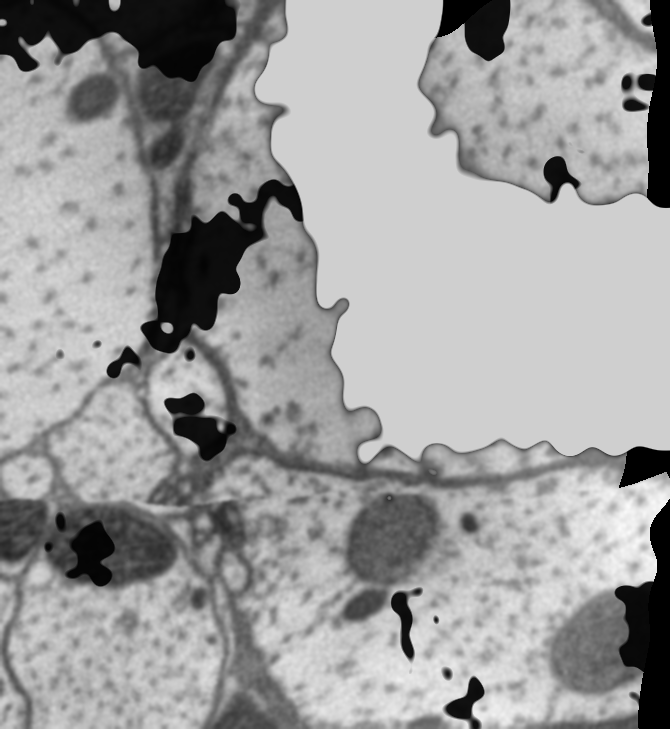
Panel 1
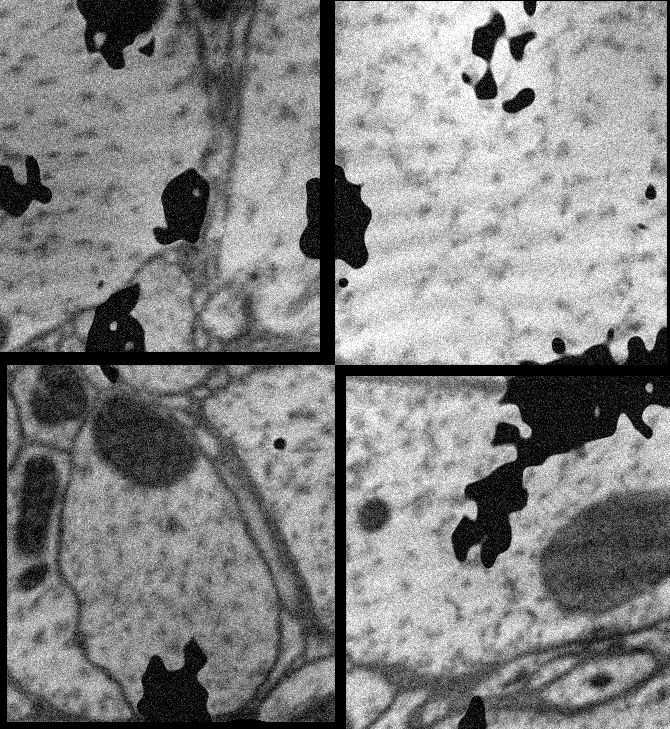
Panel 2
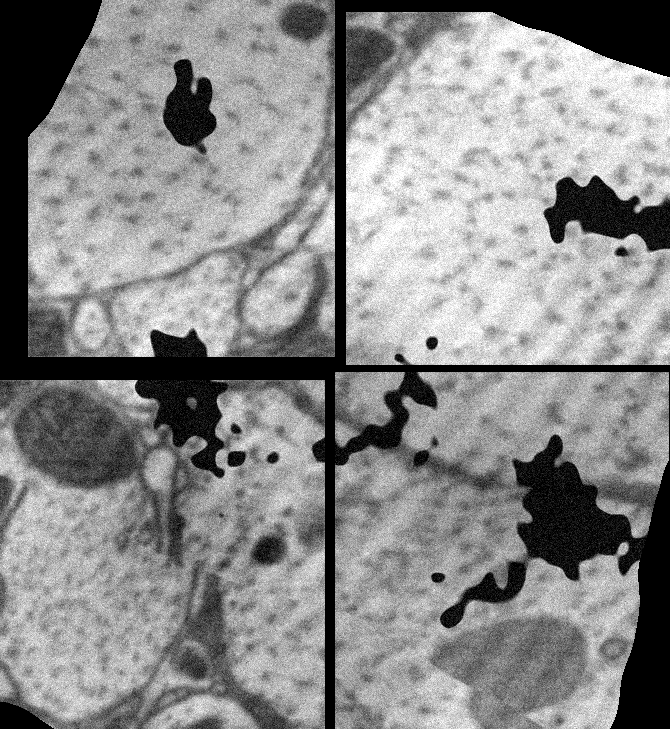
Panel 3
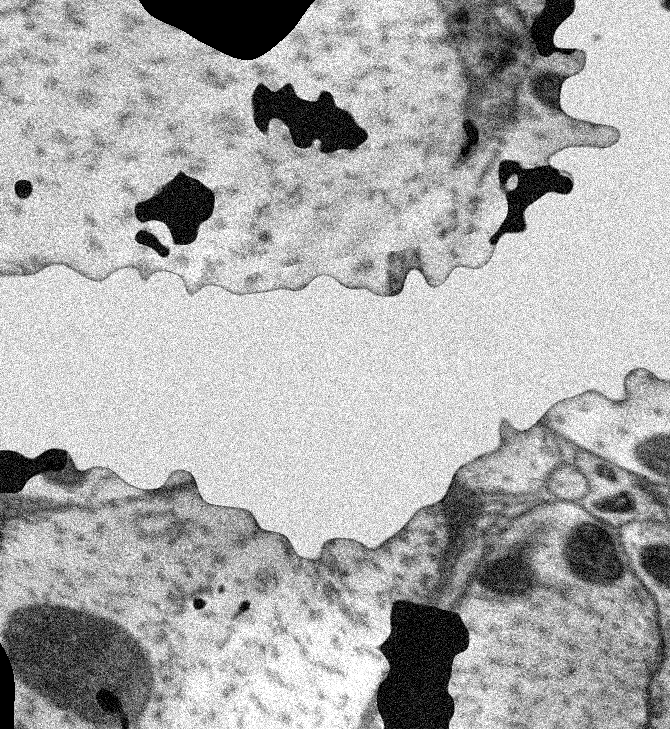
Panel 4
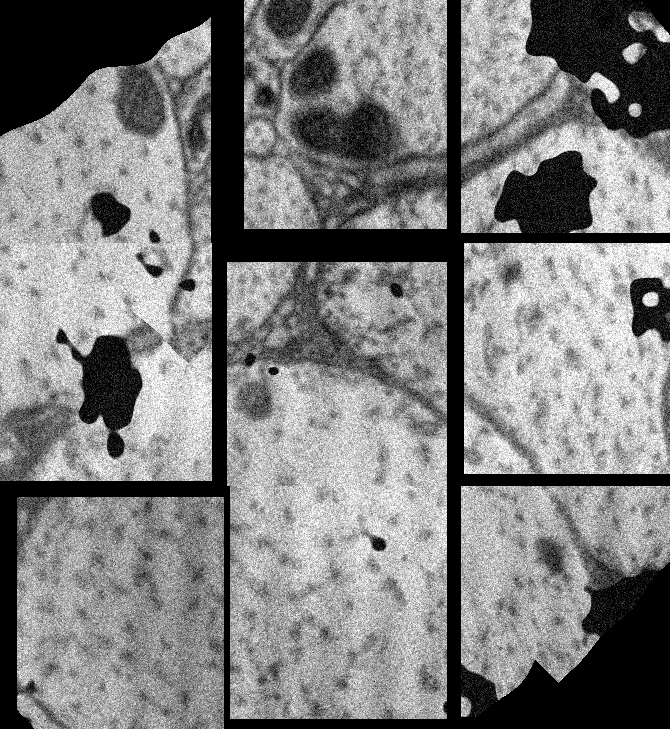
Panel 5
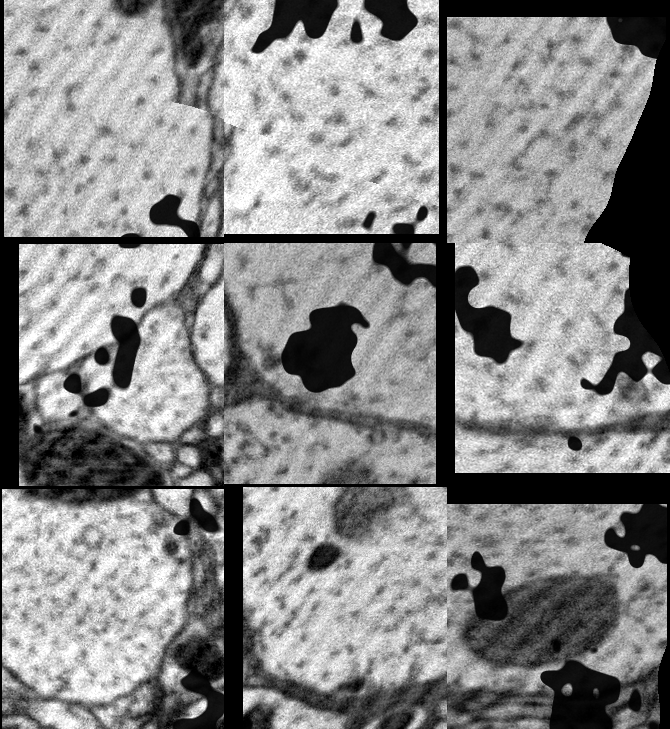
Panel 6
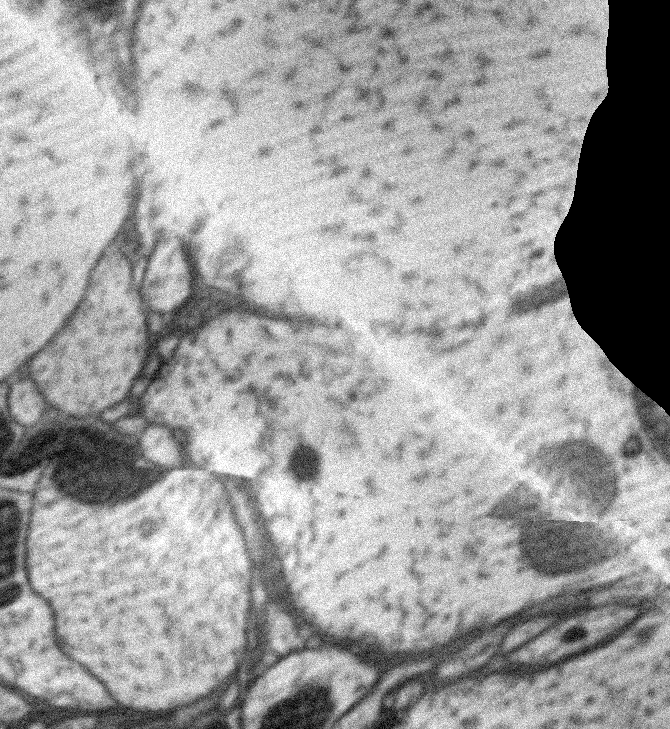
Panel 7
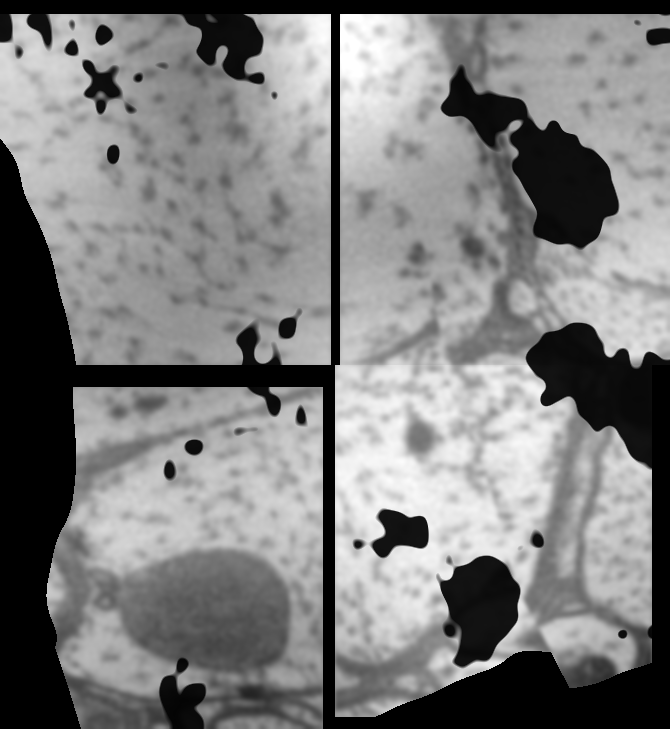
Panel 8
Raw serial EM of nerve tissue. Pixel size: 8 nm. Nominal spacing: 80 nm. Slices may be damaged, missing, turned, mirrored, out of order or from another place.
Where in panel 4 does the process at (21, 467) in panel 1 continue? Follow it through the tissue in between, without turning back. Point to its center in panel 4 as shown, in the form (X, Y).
(568, 484)

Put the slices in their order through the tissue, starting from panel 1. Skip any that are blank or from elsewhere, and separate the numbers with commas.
1, 6, 3, 7, 2, 8, 5, 4

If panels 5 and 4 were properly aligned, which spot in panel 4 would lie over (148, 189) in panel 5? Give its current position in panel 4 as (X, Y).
(587, 412)

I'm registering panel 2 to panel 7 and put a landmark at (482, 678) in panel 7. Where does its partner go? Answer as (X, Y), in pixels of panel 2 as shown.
(511, 710)

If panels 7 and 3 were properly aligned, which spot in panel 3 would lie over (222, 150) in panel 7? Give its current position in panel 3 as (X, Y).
(378, 236)

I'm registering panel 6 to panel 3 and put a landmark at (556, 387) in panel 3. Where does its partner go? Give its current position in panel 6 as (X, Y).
(523, 321)

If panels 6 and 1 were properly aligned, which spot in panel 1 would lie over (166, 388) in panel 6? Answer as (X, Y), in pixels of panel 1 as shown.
(128, 453)

